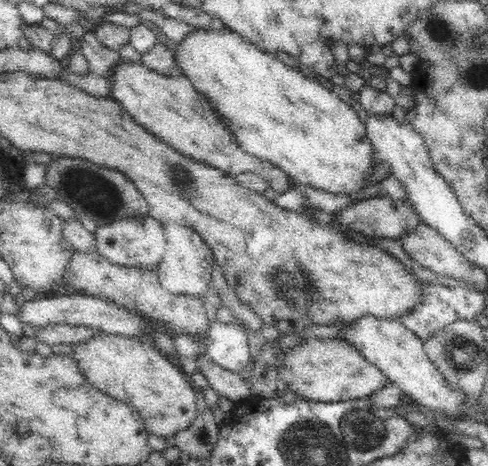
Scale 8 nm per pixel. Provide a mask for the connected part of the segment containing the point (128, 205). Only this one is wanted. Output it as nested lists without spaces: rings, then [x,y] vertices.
[[[54,158],[46,166],[44,185],[56,190],[56,199],[67,203],[76,215],[87,216],[98,227],[126,217],[149,215],[149,206],[144,195],[118,170],[103,167],[81,158]]]

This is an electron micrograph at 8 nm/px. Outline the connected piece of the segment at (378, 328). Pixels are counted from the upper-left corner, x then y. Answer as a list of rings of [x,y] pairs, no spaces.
[[[364,316],[362,320],[354,324],[336,324],[336,328],[342,332],[340,336],[342,341],[357,348],[366,360],[385,373],[389,382],[399,386],[401,392],[407,394],[416,404],[428,406],[432,410],[444,410],[452,416],[472,412],[472,406],[462,404],[462,394],[456,390],[450,390],[448,388],[450,384],[444,384],[444,376],[437,371],[436,365],[427,357],[424,343],[399,320],[380,320],[375,319],[374,316]]]

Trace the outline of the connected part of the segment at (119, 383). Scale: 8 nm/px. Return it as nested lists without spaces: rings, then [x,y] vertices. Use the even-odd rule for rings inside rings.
[[[98,333],[90,340],[75,344],[71,357],[80,364],[81,372],[94,388],[132,405],[145,420],[149,434],[162,438],[185,431],[196,419],[196,390],[180,367],[172,366],[154,344],[133,337]]]

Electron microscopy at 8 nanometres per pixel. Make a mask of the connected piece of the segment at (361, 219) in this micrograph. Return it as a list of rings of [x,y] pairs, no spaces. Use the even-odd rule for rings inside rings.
[[[386,195],[358,201],[348,208],[334,213],[334,218],[341,228],[350,228],[372,238],[399,239],[403,234],[412,232],[422,221],[409,201],[402,201]]]

